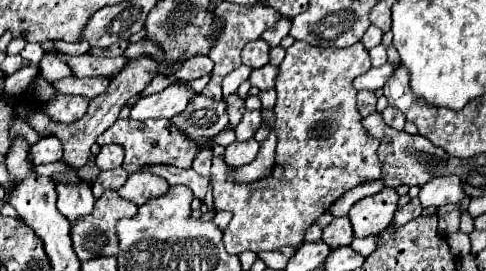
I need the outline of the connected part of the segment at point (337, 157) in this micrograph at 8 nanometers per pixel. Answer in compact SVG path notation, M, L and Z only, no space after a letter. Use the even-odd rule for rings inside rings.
M296 41L292 47L286 49L284 61L278 65L280 73L276 77L276 91L278 101L274 105L276 113L276 133L278 133L278 147L276 147L276 163L268 177L252 181L252 183L236 183L230 177L228 165L224 155L214 155L212 159L212 195L214 195L214 209L232 211L232 221L224 231L224 245L230 255L240 255L242 251L274 251L278 247L298 247L304 241L304 235L310 225L318 221L322 213L330 209L330 205L348 193L352 187L358 187L368 181L382 179L382 163L378 159L378 145L380 139L370 137L368 131L362 127L362 115L356 107L356 89L352 87L354 77L362 71L368 71L370 57L362 43L354 43L352 47L338 49L338 47L314 47L306 41ZM252 187L260 187L260 191L272 193L250 193Z

